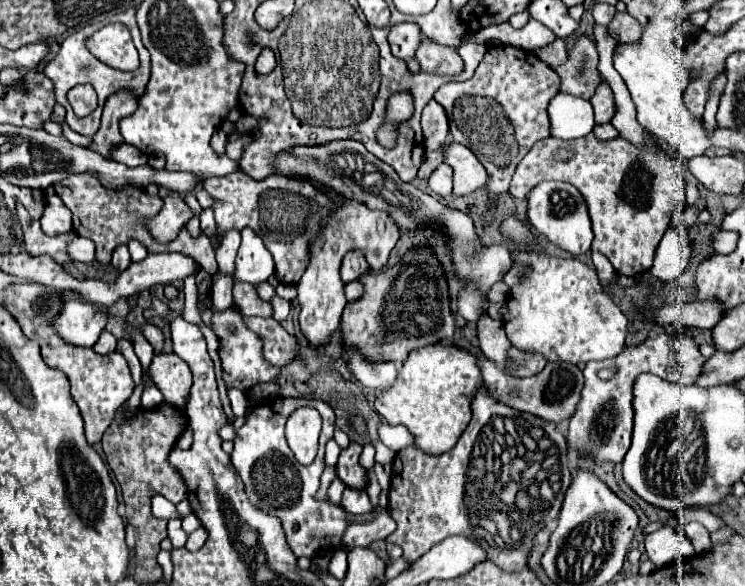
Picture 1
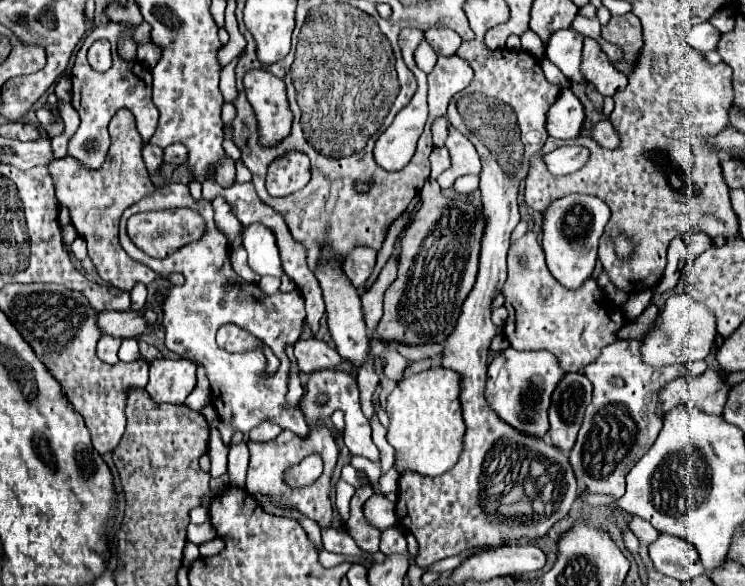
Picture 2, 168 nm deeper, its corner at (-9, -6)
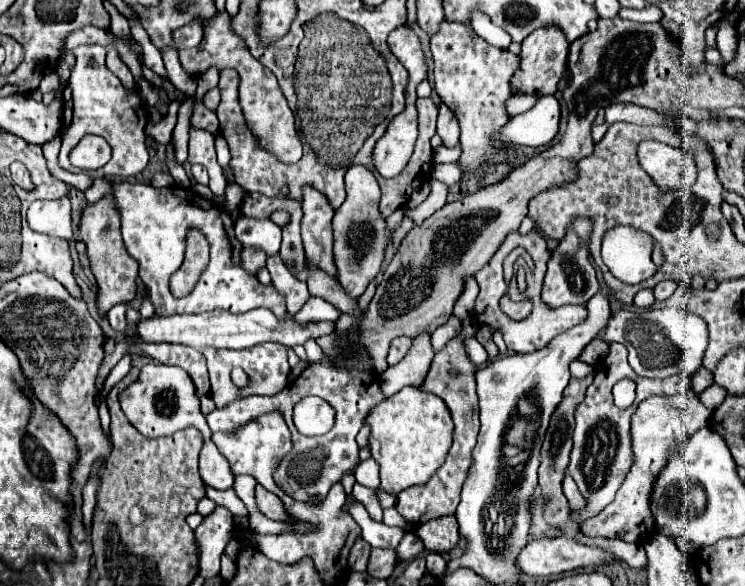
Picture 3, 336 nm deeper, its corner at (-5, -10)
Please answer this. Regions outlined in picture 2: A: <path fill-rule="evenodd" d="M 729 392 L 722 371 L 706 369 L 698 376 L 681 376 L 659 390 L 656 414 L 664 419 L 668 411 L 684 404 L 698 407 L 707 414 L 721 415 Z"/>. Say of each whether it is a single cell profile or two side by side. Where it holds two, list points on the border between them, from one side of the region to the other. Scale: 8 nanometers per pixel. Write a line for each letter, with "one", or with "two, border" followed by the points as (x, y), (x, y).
A: one

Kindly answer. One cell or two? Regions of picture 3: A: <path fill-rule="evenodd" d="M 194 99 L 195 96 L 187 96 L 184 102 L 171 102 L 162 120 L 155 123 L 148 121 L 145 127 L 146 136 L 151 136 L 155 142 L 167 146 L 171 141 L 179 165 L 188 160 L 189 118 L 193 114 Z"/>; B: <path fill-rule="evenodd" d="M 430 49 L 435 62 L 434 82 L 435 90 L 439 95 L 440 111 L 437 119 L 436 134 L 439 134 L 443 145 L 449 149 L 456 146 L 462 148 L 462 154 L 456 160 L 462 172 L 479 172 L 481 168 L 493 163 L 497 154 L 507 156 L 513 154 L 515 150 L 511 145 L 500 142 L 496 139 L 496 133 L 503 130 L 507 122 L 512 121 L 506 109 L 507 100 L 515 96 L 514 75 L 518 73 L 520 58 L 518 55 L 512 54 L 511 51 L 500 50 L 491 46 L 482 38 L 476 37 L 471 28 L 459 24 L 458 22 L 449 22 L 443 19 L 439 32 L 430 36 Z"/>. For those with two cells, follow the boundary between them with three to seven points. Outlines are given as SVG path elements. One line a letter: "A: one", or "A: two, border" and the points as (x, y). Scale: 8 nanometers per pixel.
A: two, border (182, 102), (177, 110), (177, 119), (171, 132), (170, 140)
B: two, border (441, 102), (448, 107), (458, 123), (460, 144)

